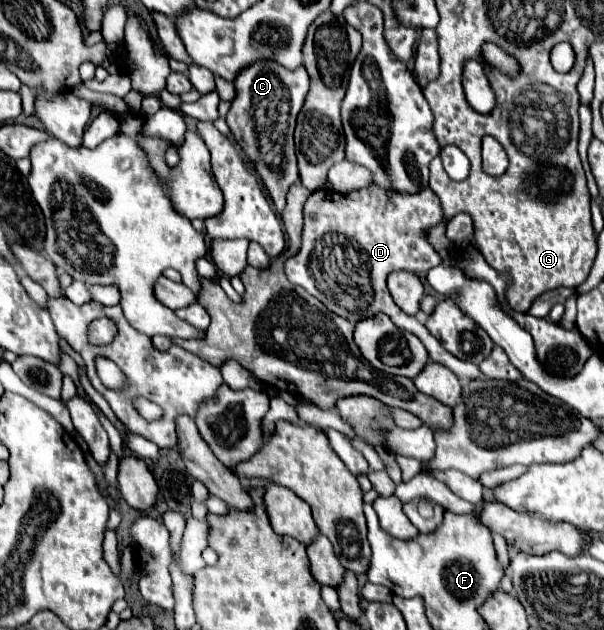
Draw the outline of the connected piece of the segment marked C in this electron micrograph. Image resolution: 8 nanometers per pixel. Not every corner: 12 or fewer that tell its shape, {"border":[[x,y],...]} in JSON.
{"border":[[258,61],[226,115],[278,211],[298,181],[304,67]]}

